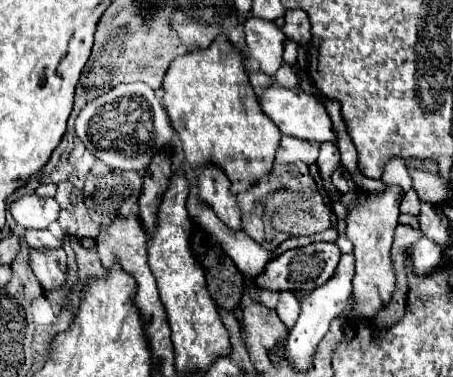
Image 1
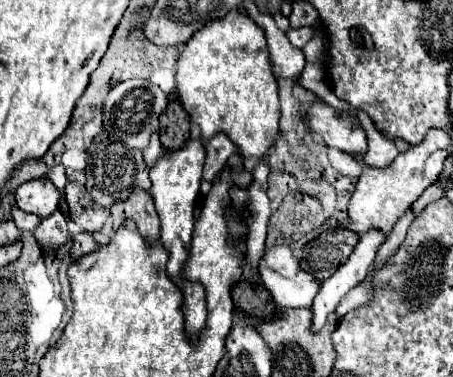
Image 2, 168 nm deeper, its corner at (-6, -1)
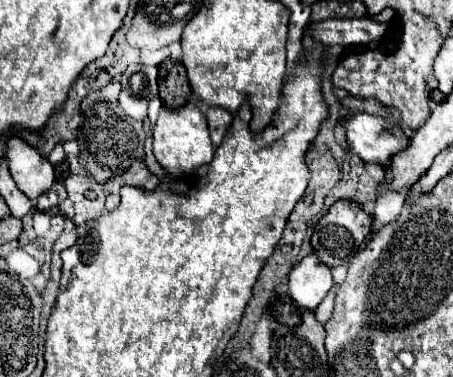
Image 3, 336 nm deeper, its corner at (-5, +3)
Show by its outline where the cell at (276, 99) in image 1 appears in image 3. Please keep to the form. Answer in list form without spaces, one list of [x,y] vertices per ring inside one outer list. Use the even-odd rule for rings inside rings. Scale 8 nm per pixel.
[[[368,113],[348,115],[344,121],[346,141],[350,151],[354,151],[366,163],[384,165],[390,163],[390,155],[396,155],[406,147],[406,135],[398,123],[386,121],[384,117],[374,117]]]

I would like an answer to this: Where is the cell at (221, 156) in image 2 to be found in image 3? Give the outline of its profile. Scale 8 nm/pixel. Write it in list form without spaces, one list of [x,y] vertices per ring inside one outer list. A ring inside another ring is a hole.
[[[208,107],[206,119],[208,119],[212,143],[214,143],[214,145],[220,145],[220,143],[222,143],[222,137],[226,135],[226,129],[228,129],[230,123],[232,123],[232,113],[226,111],[224,107]]]

